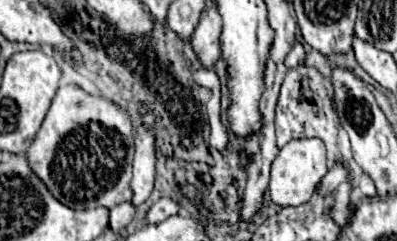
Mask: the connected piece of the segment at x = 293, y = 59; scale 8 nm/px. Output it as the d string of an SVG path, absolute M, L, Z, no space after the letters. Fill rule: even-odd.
M296 43L294 47L292 47L292 51L286 55L286 67L296 67L298 63L304 63L304 49L302 49L302 45L300 43Z

